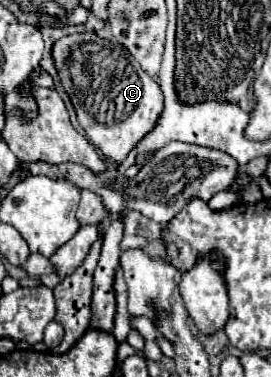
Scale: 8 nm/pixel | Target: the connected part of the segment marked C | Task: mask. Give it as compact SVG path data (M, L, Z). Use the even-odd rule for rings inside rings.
M95 32L63 36L53 44L51 54L63 90L69 94L77 120L89 140L115 164L123 162L161 114L159 84L137 64L125 46L99 38Z

